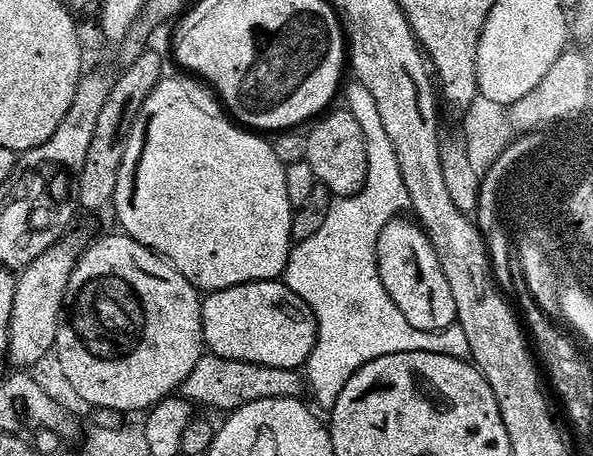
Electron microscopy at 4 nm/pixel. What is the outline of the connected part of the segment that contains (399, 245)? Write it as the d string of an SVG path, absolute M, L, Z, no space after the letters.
M403 219L388 222L377 238L375 253L381 286L385 286L397 310L405 314L405 322L409 322L409 326L439 332L456 323L453 290L449 290L449 282L445 282L445 270L441 270L441 262L437 262L437 254L427 235L414 219Z

